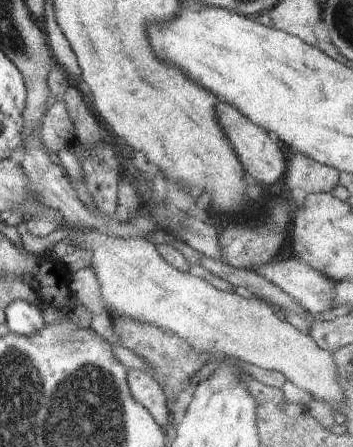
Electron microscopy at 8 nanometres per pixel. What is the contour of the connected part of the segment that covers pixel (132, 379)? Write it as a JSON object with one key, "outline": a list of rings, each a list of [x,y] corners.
{"outline":[[[127,369],[129,393],[158,421],[162,427],[172,424],[168,415],[166,395],[159,383],[145,370]]]}

